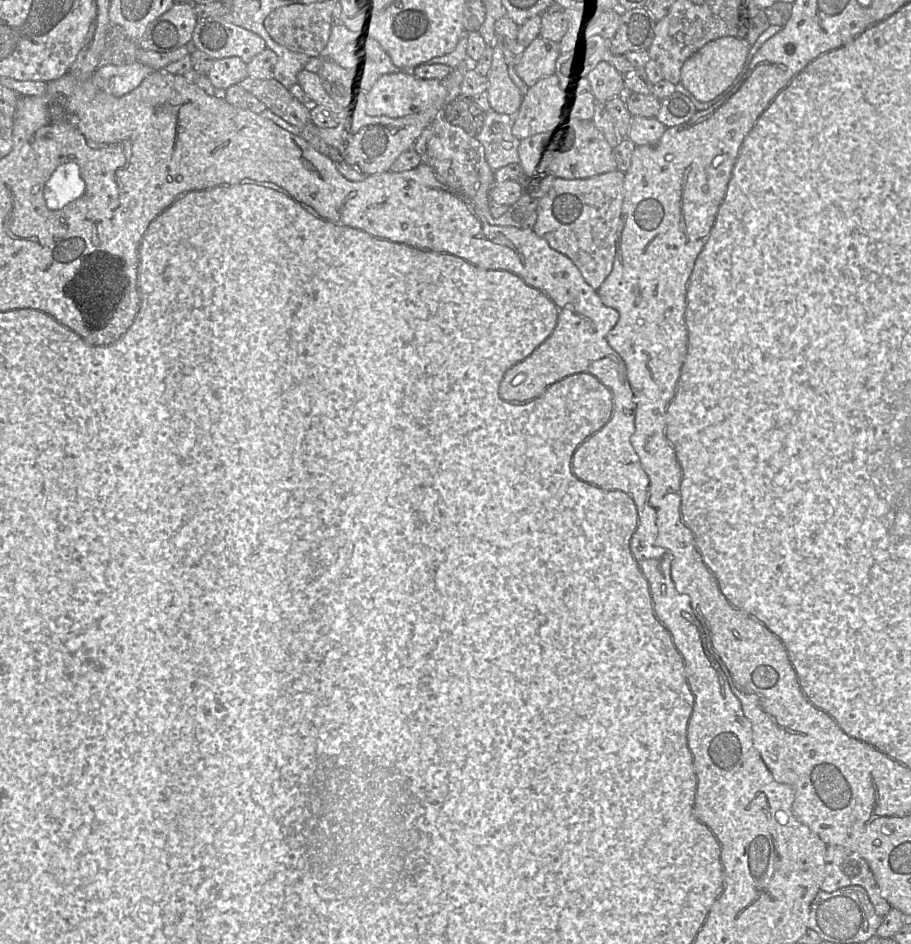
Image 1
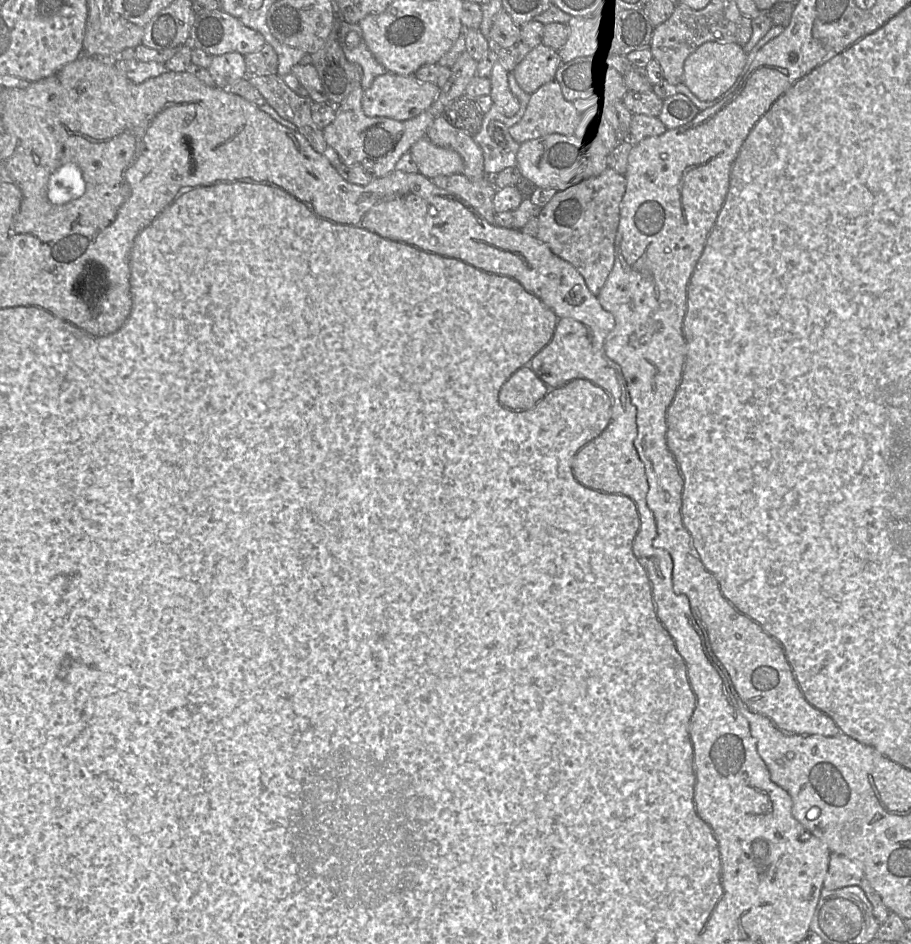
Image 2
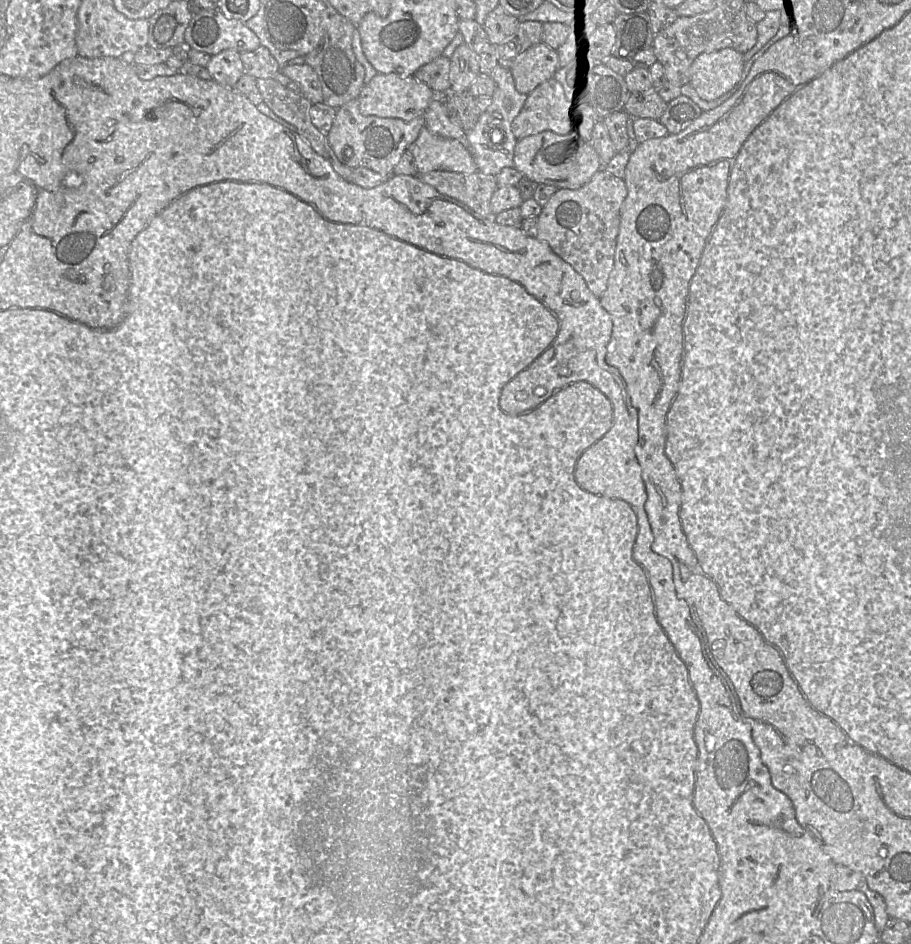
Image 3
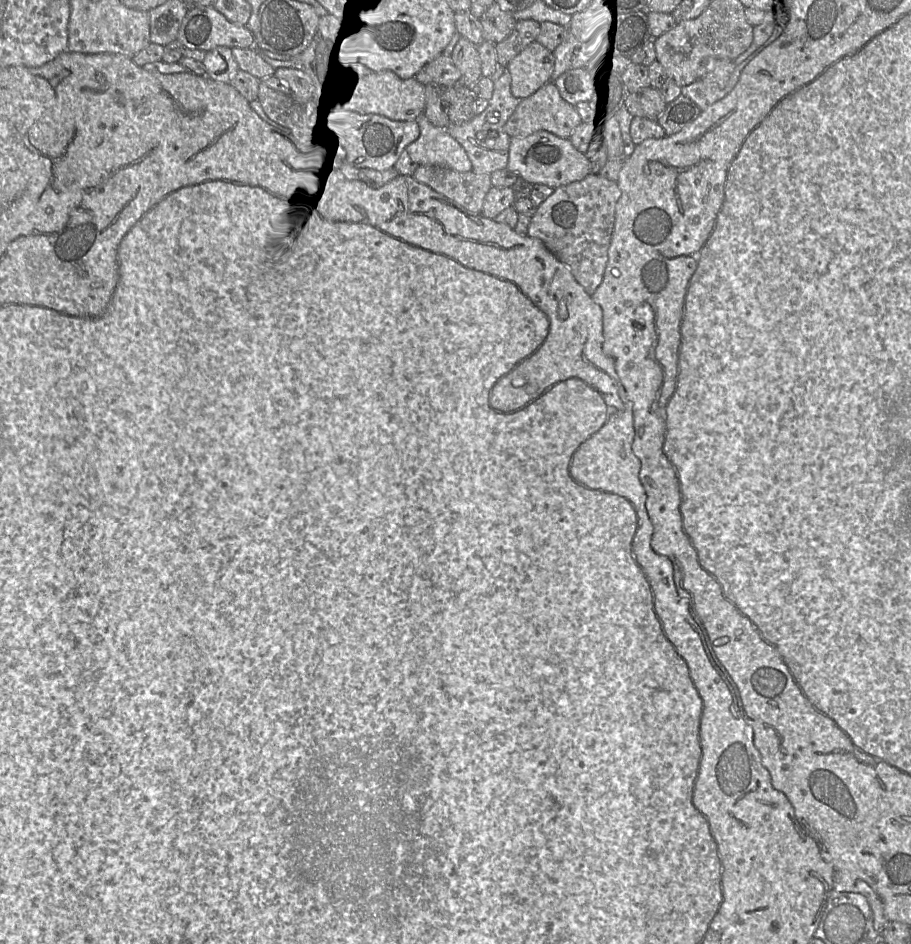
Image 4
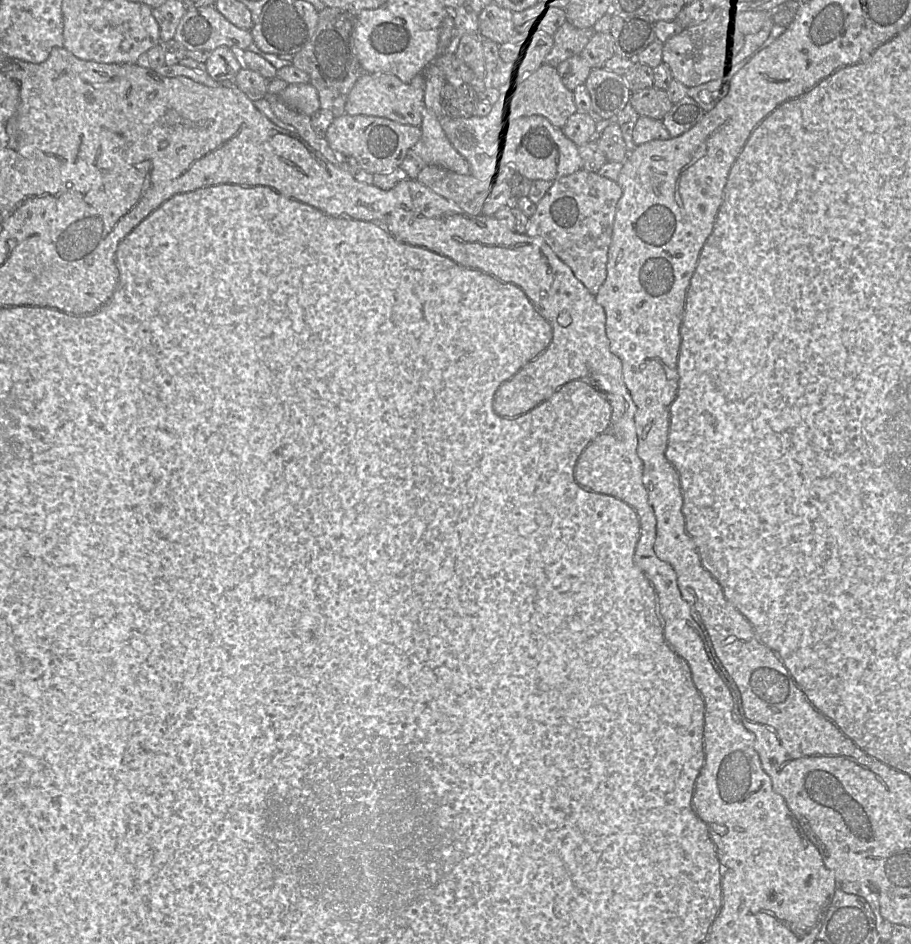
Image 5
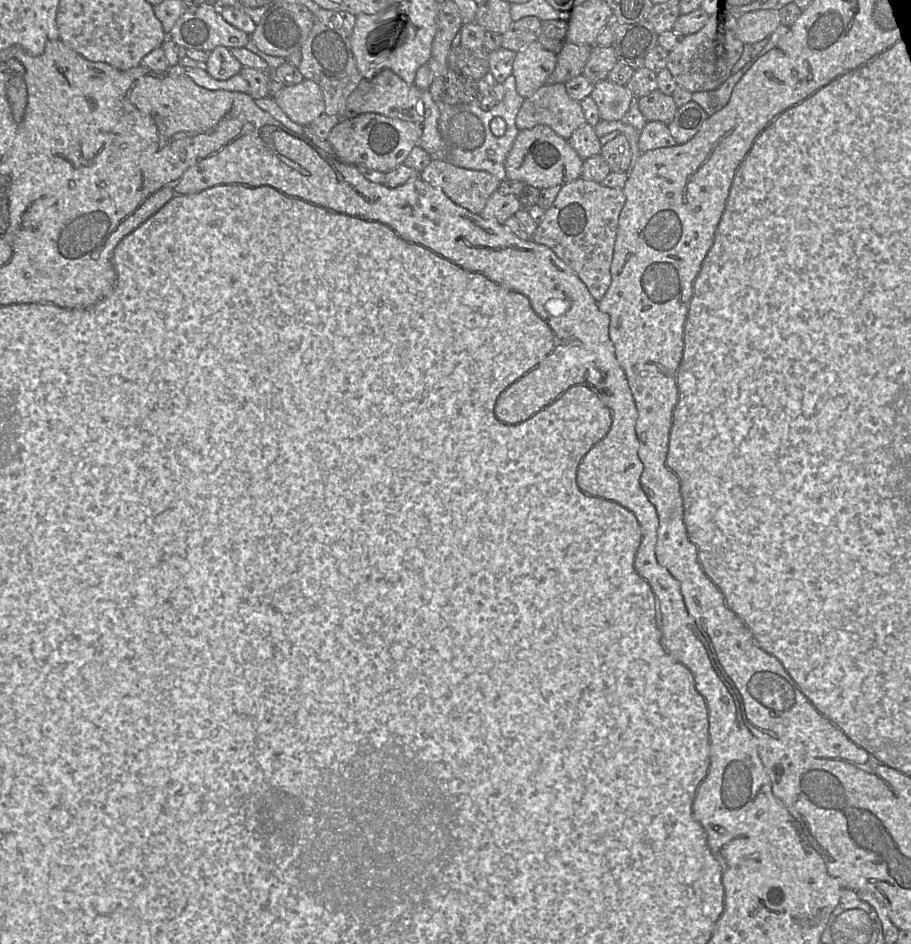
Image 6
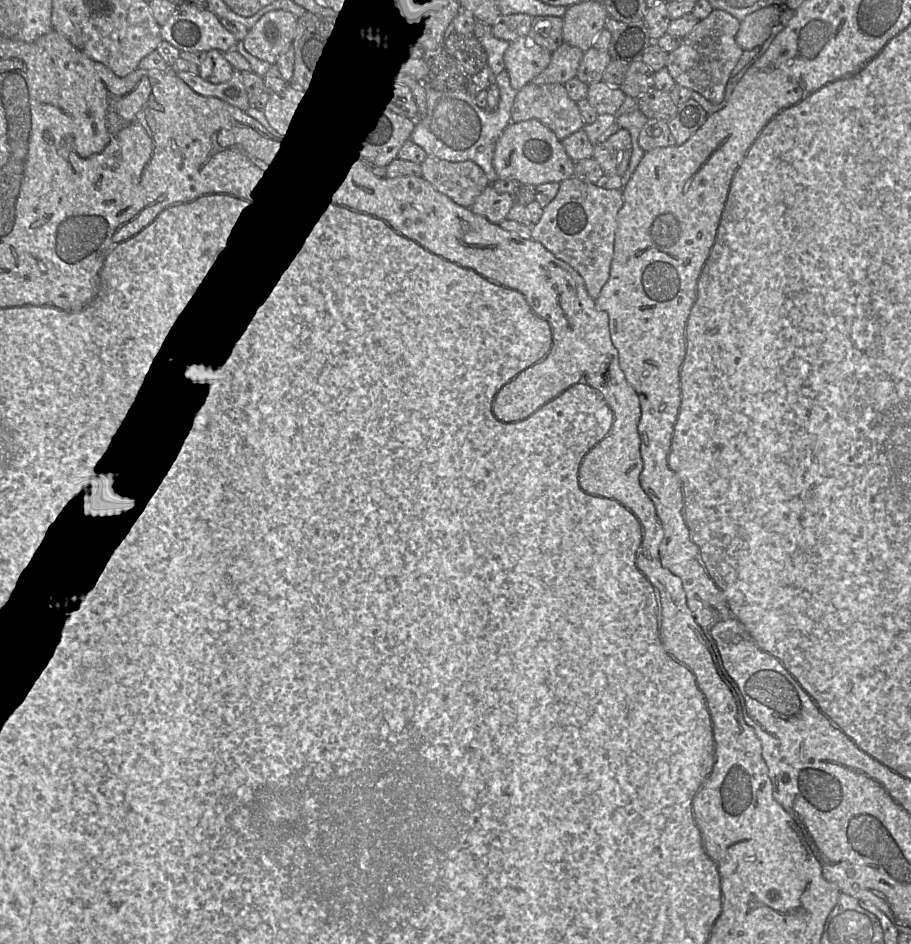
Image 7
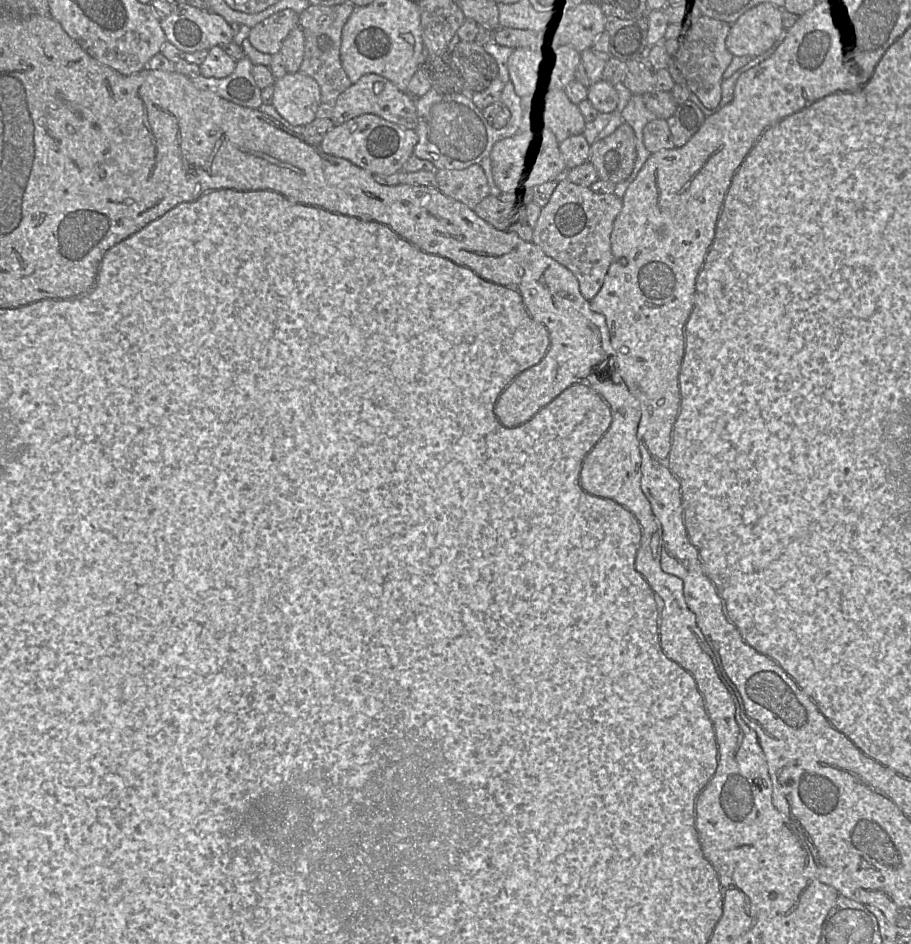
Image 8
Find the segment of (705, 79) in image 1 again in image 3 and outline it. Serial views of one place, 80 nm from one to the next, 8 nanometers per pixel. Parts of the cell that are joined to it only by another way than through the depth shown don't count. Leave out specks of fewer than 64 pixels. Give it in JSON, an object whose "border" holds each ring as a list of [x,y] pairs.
{"border":[[[723,48],[714,52],[702,53],[690,66],[689,84],[696,90],[699,98],[703,99],[704,101],[710,101],[716,98],[724,98],[725,101],[727,98],[732,96],[742,80],[744,74],[744,65],[747,63],[745,62],[743,64],[743,61],[742,54],[731,48]]]}

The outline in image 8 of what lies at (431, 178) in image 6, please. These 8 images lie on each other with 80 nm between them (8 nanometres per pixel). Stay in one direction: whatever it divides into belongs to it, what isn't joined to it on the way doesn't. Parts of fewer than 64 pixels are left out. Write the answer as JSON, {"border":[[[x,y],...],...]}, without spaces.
{"border":[[[478,164],[464,169],[435,170],[437,189],[444,195],[469,205],[473,193],[484,183],[484,176]]]}

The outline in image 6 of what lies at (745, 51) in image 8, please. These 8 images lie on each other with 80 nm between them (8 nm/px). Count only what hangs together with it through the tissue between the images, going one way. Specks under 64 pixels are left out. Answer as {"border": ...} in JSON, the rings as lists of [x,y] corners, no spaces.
{"border":[[[755,10],[744,15],[741,35],[745,45],[769,38],[781,25],[780,13],[777,10]]]}

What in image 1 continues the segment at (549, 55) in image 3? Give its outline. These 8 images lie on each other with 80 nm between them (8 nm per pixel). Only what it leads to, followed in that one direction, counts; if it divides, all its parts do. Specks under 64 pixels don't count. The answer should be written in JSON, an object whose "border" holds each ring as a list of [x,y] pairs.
{"border":[[[538,36],[524,50],[514,66],[517,75],[531,87],[540,79],[555,73],[559,45]]]}

